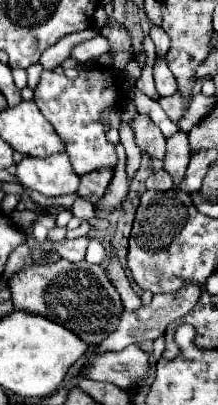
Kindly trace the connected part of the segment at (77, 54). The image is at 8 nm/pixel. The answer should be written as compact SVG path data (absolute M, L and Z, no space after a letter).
M97 35L95 39L77 45L77 47L71 51L71 57L77 59L79 63L85 63L85 61L89 61L89 59L97 59L99 55L103 55L103 53L107 53L107 51L109 51L109 41L107 41L103 35Z

